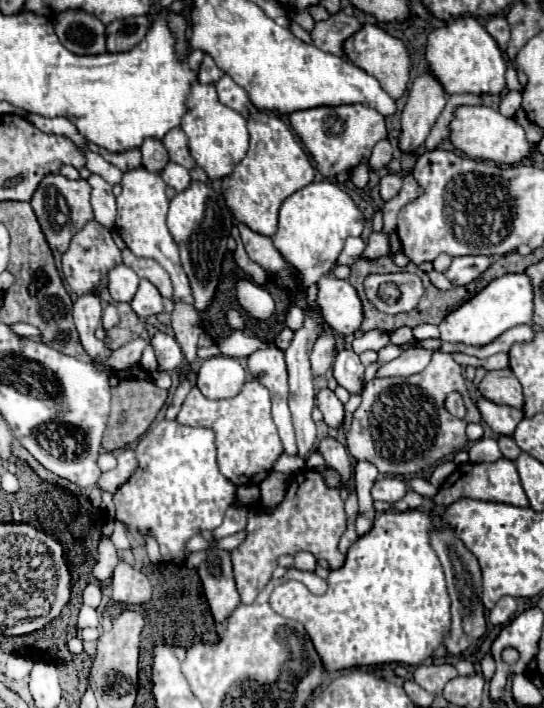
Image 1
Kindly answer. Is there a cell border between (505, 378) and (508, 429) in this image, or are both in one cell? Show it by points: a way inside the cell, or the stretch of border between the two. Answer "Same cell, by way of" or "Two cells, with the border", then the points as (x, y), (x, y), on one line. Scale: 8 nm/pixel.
Two cells, with the border (482, 397), (485, 397), (486, 399), (492, 401), (492, 403), (497, 403), (498, 405), (507, 405), (510, 407), (515, 407), (516, 409), (523, 410)

